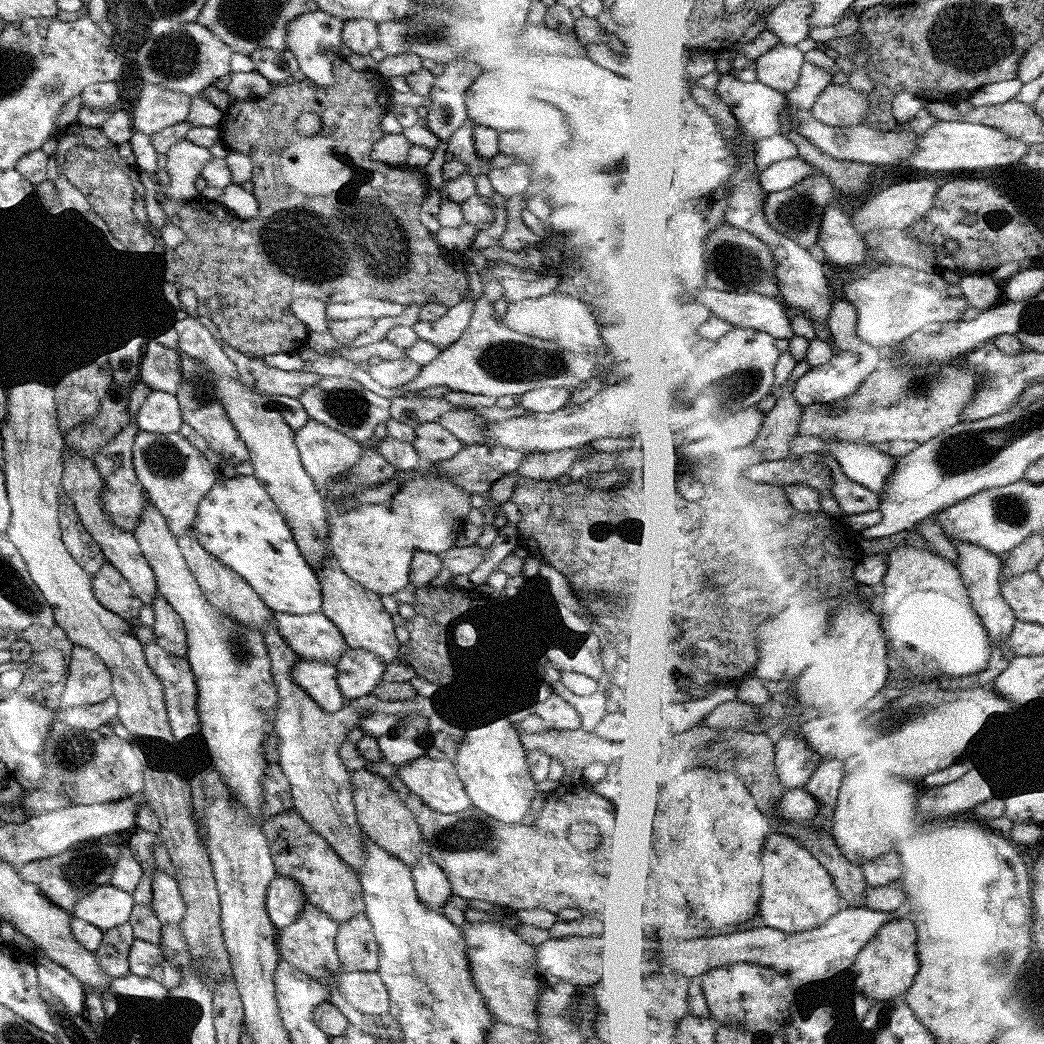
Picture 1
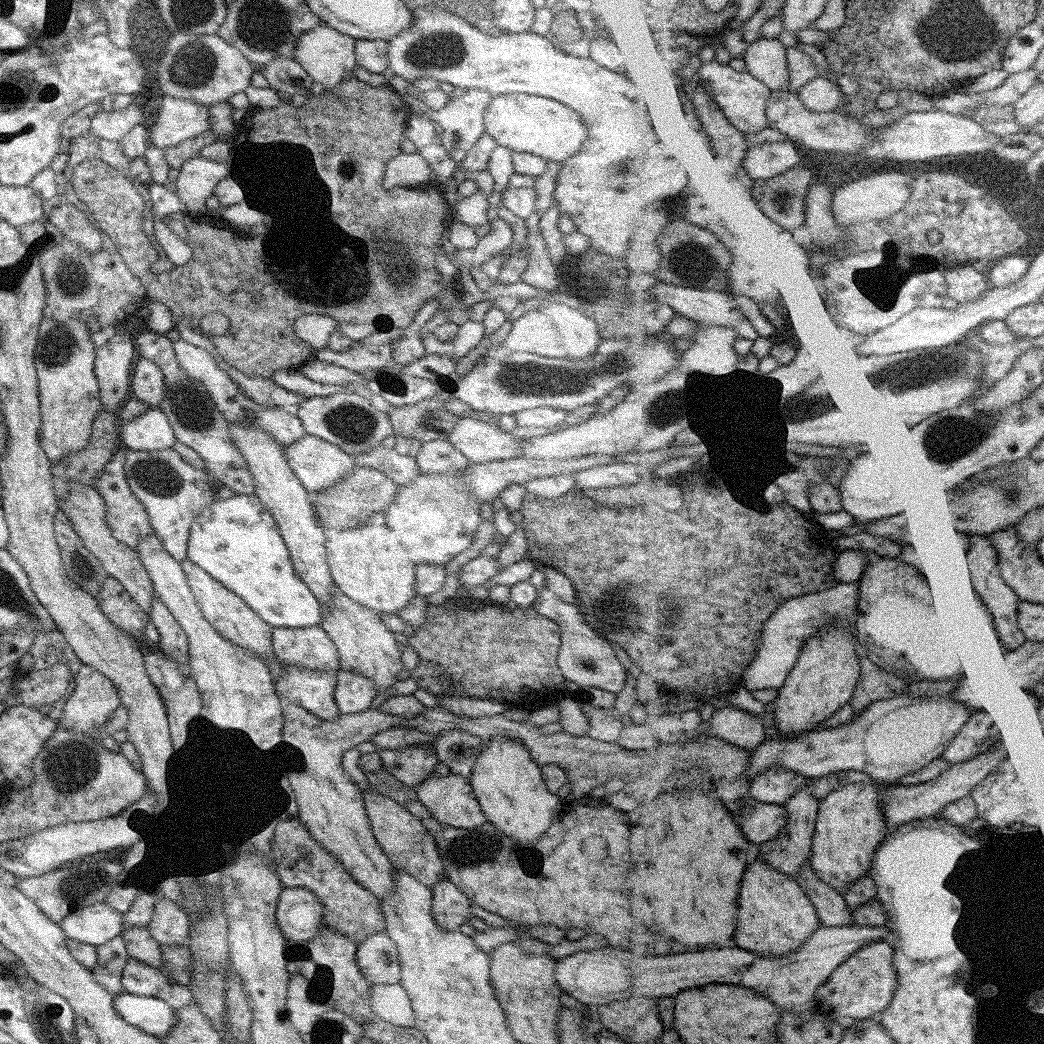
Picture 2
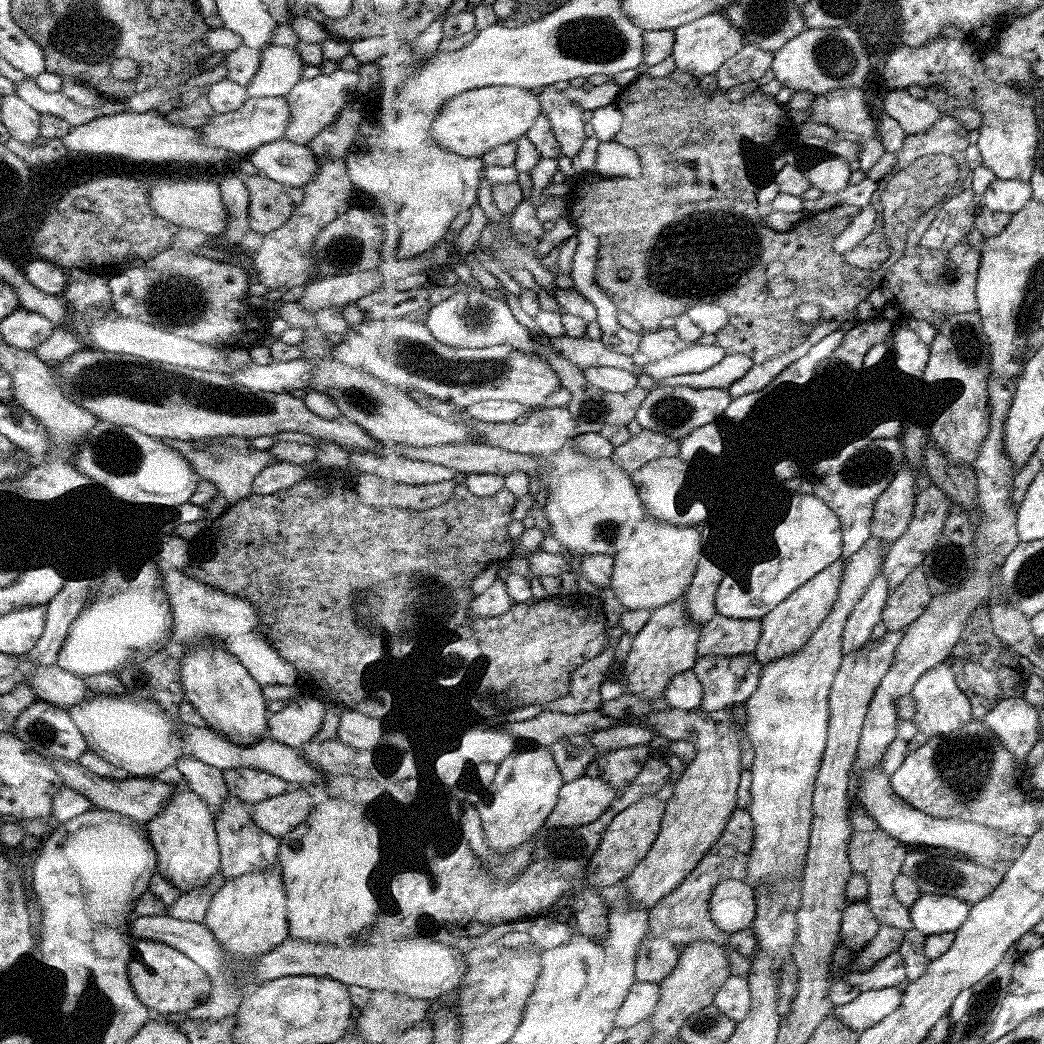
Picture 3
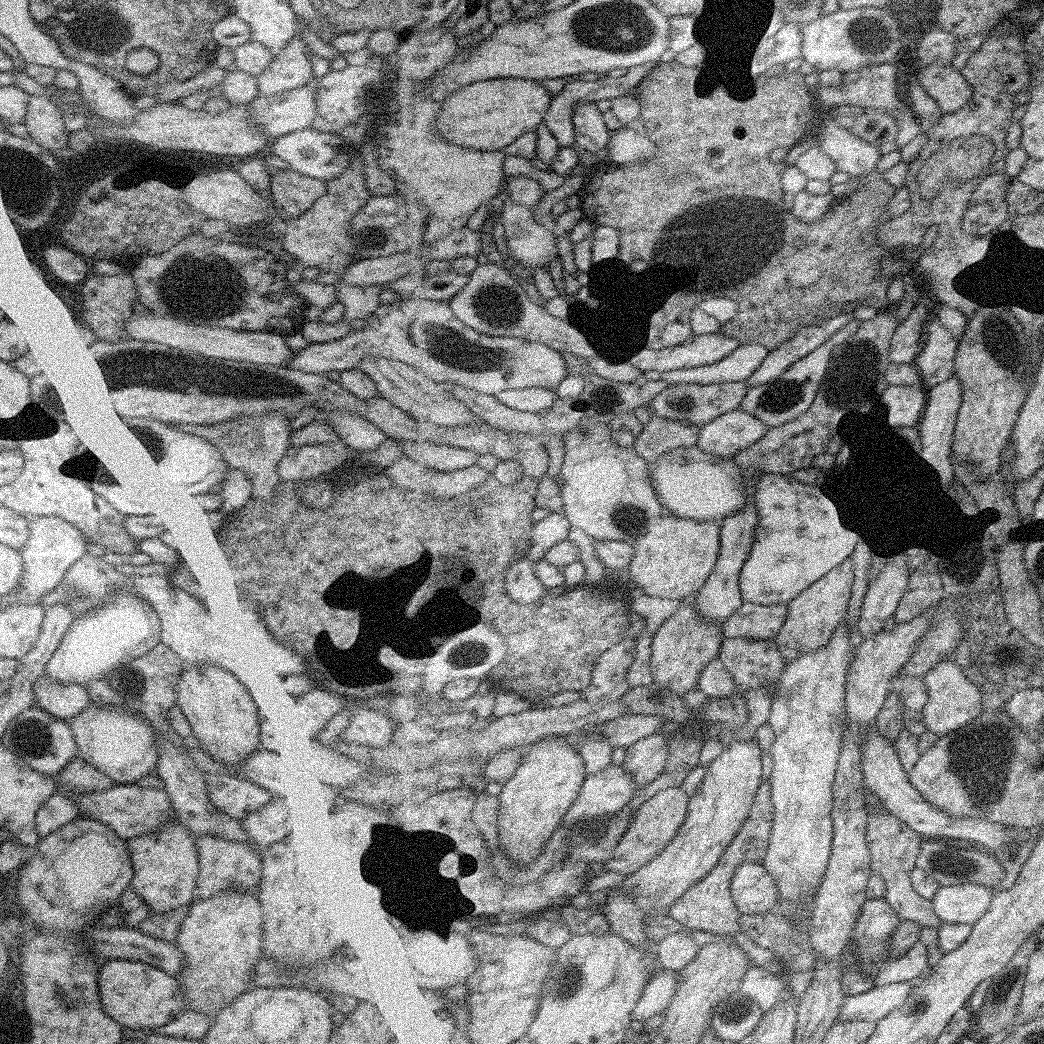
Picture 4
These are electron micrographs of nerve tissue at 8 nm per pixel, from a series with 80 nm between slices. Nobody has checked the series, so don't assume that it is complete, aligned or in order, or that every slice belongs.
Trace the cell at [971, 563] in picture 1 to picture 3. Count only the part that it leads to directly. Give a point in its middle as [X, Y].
[64, 607]

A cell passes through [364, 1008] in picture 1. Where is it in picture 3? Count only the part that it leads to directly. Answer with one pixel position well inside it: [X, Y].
[643, 999]

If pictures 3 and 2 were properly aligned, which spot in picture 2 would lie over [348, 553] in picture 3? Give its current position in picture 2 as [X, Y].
[692, 555]

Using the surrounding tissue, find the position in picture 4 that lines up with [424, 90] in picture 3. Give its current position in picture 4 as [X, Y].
[440, 82]

